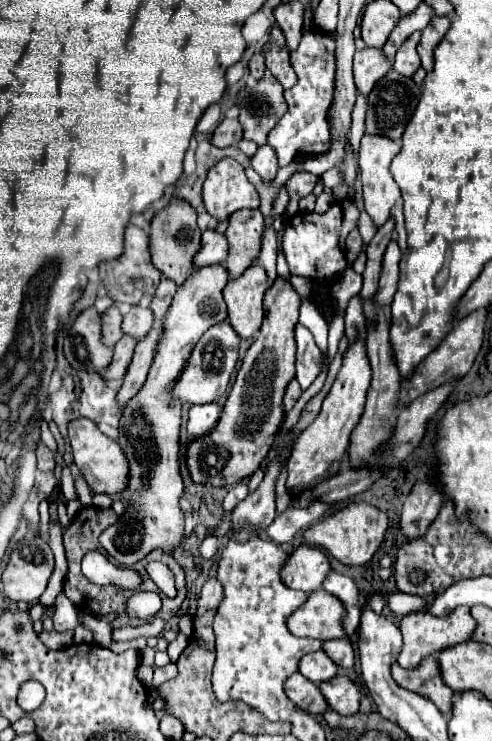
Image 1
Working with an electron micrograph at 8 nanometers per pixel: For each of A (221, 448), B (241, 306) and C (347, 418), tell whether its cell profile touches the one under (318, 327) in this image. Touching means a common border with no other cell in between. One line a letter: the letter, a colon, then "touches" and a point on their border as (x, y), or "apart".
A: touches (299, 309)
B: apart
C: apart

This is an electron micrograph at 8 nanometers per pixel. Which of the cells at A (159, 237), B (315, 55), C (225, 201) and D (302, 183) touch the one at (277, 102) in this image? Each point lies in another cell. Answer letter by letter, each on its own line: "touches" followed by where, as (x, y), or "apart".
A: apart
B: touches (280, 117)
C: apart
D: apart

